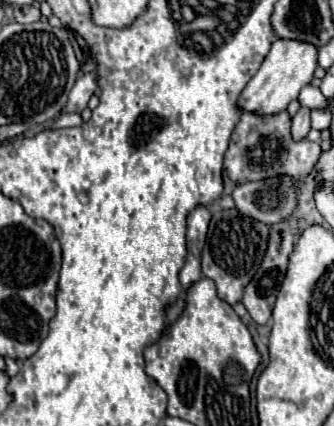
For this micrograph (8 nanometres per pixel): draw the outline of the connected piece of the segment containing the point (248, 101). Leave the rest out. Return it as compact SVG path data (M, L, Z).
M276 39L272 43L272 49L266 55L260 71L244 87L244 91L238 99L238 109L244 113L260 115L260 117L282 113L290 101L298 99L300 89L312 81L316 67L318 67L316 65L316 47L308 47L308 43Z

